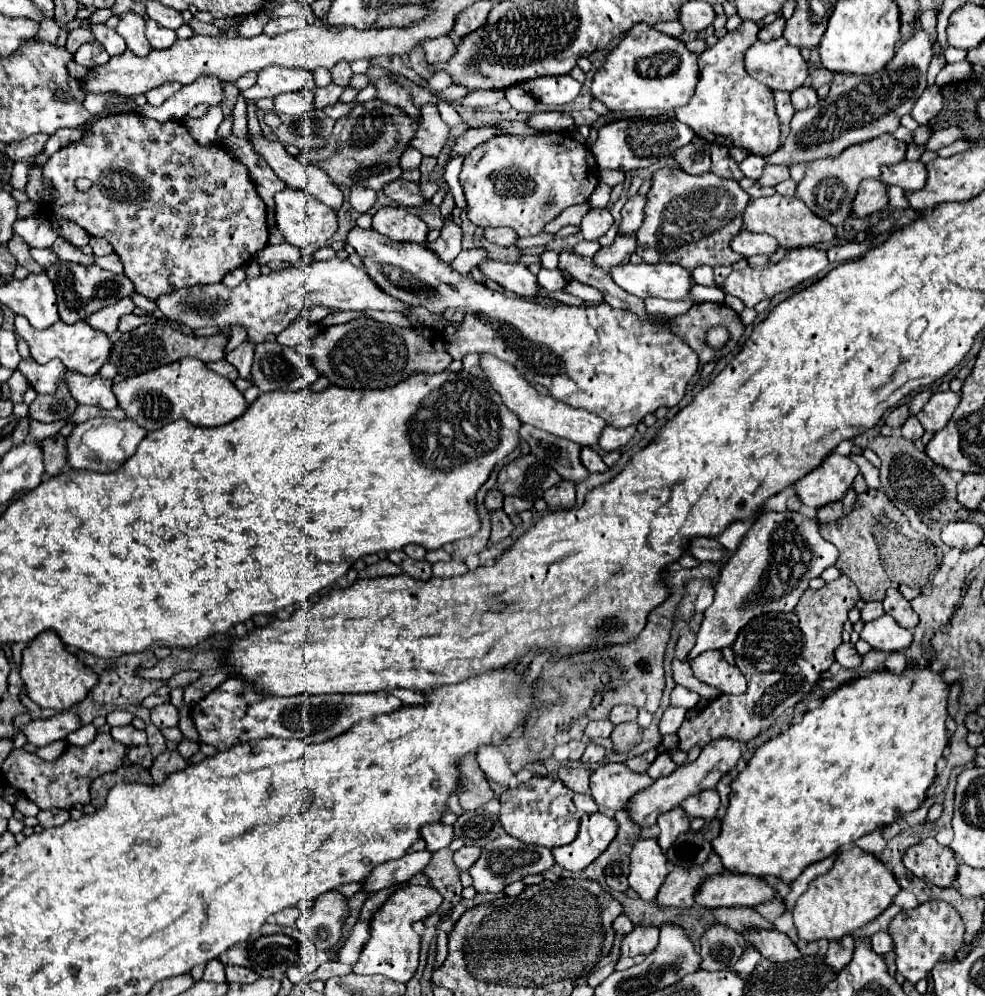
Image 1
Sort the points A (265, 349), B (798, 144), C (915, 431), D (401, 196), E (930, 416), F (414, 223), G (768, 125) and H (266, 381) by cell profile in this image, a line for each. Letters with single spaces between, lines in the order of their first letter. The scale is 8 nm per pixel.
A H
B
C
D
E
F
G

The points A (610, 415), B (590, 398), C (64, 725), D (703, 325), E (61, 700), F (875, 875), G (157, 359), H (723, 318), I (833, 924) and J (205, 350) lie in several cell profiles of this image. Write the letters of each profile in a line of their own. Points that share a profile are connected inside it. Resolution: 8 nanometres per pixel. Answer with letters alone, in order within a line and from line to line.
A B
C
D H
E
F I
G J

